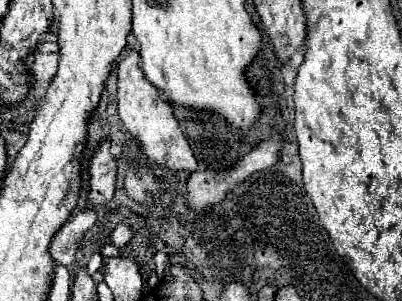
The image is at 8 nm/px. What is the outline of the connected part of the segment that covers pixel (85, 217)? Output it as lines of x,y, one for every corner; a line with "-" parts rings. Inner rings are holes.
83,210
77,216
79,216
79,222
71,220
67,224
63,224
61,230
53,236
51,246
49,246
51,258
65,264
65,266
69,266
73,262
73,256
77,252
81,238
95,224
95,214
91,210

